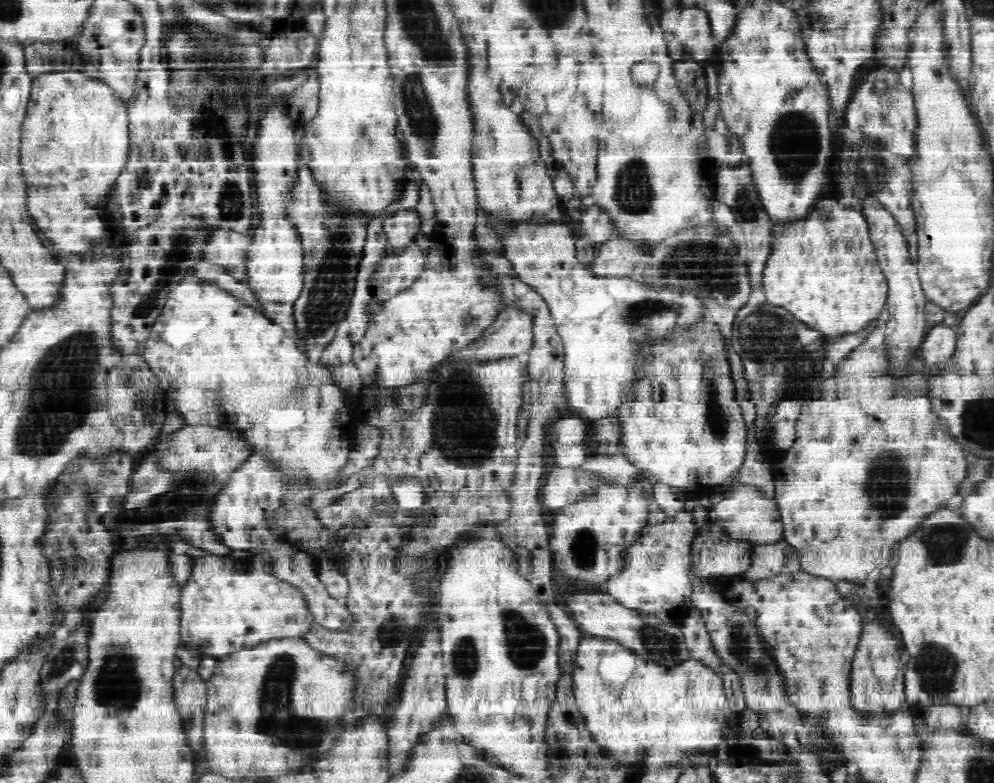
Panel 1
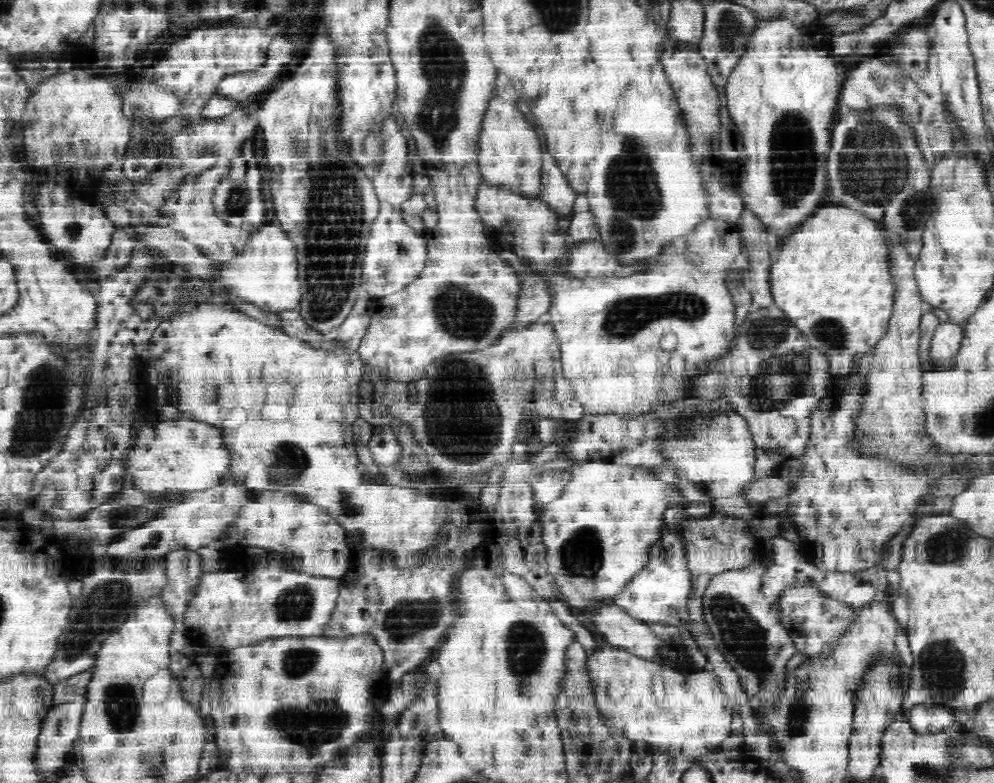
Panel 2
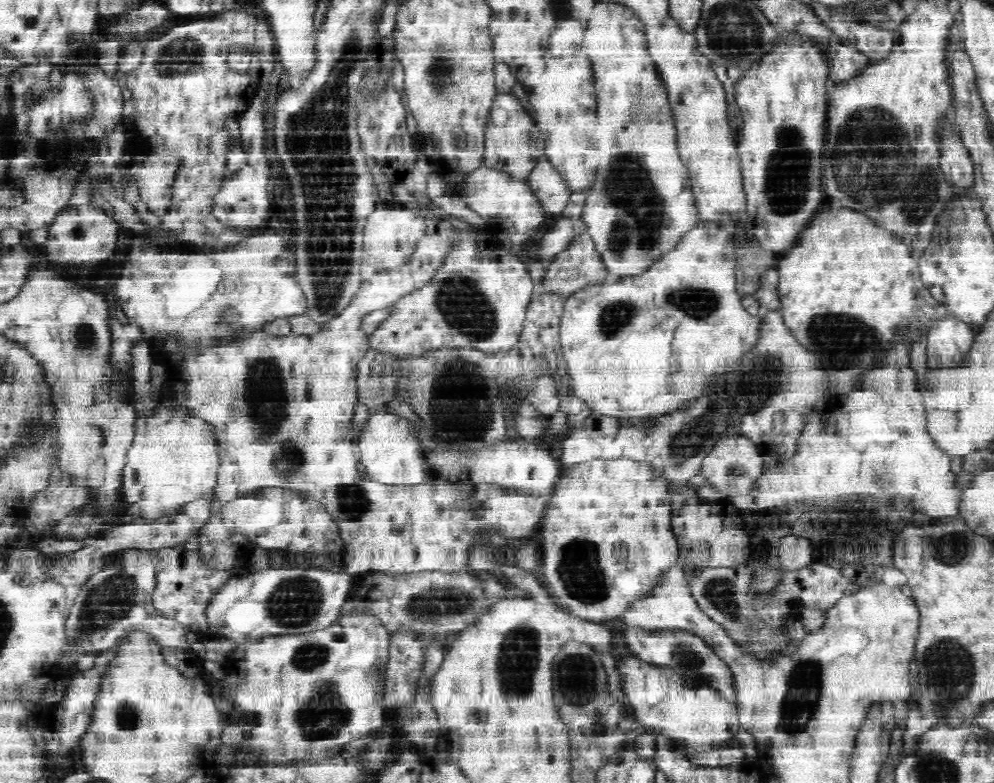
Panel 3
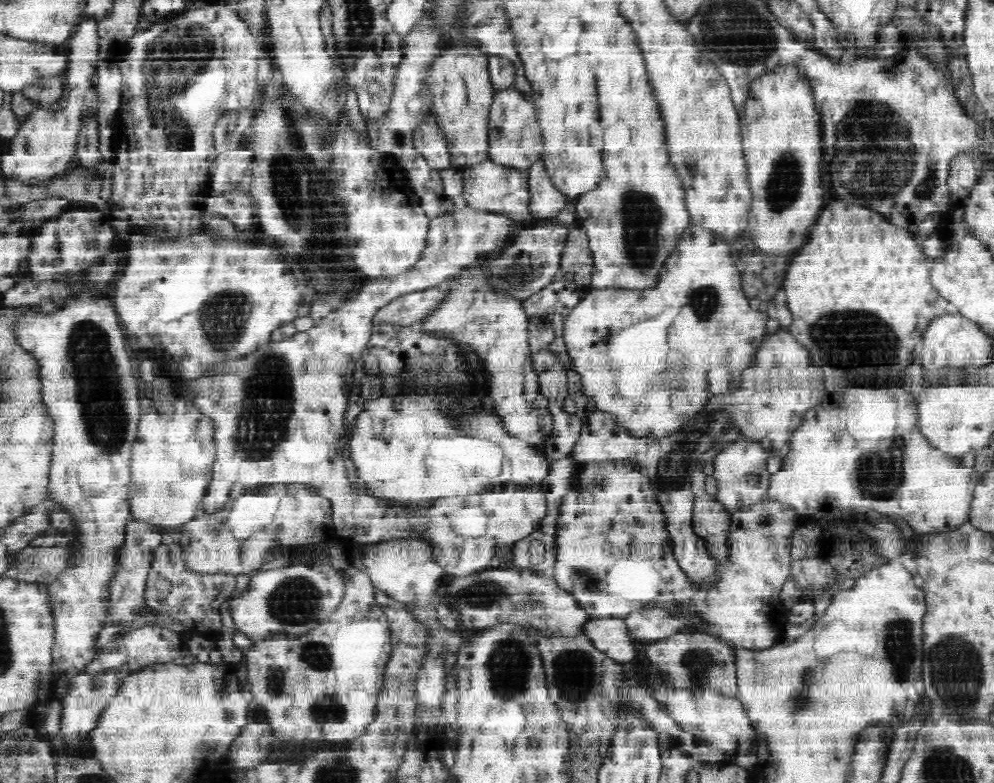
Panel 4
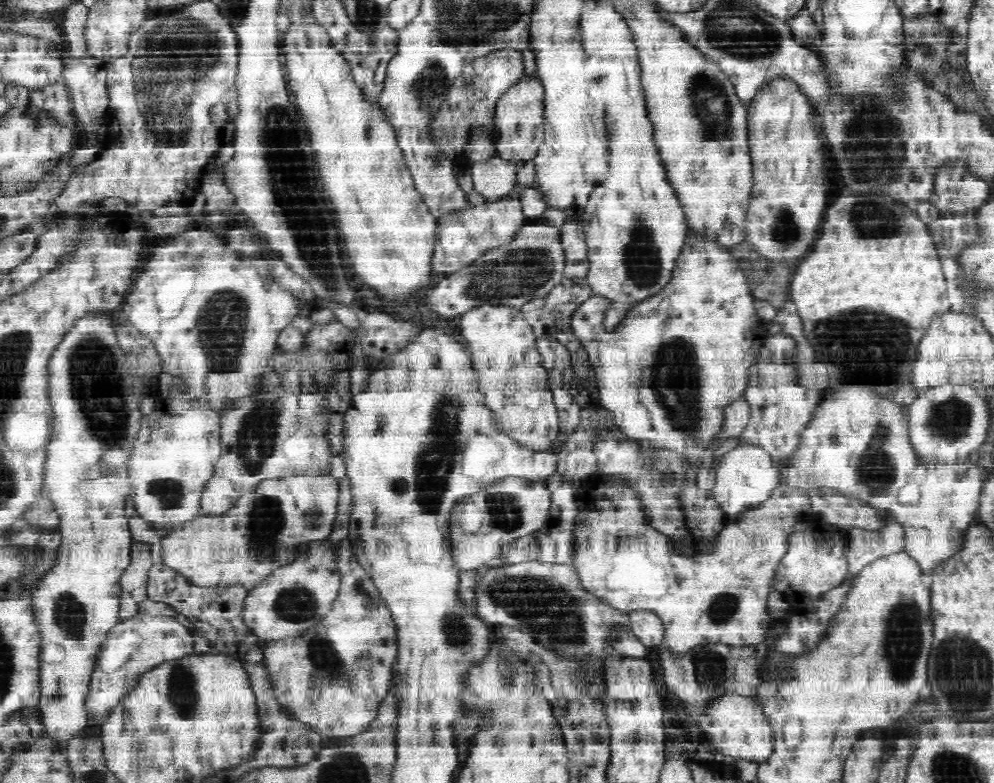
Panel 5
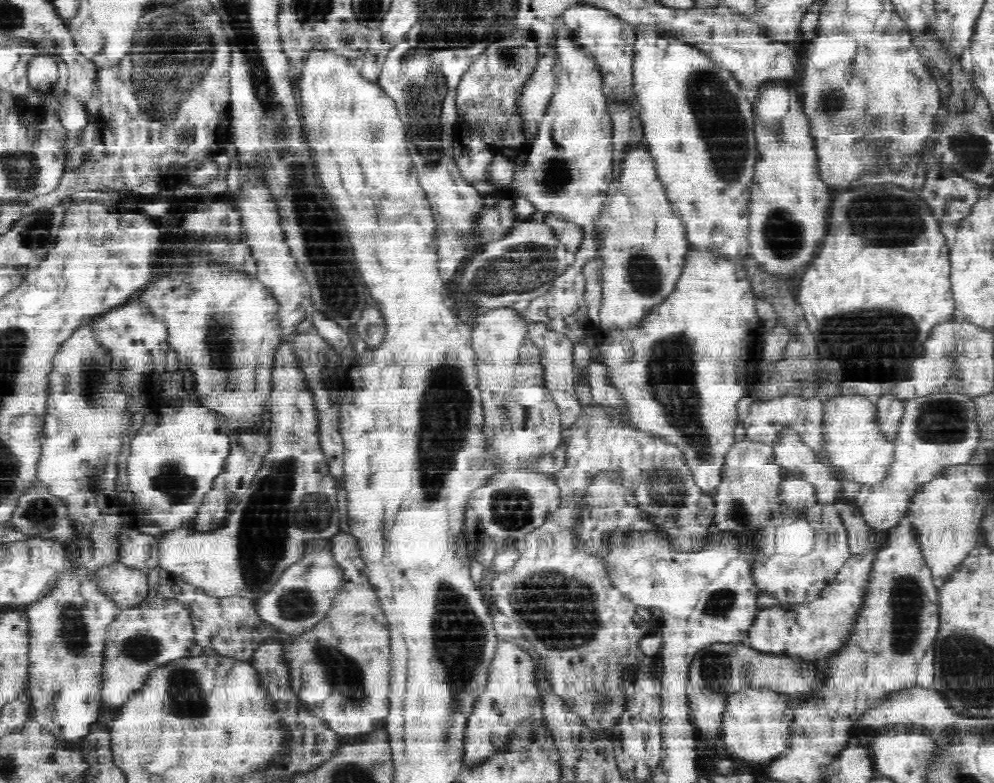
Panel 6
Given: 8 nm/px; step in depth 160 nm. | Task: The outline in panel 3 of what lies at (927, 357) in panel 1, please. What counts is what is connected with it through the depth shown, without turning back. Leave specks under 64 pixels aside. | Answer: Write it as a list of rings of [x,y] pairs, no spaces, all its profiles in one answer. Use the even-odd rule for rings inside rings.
[[[948,314],[927,332],[925,354],[927,362],[936,362],[937,368],[964,366],[964,358],[977,341],[977,327]]]

